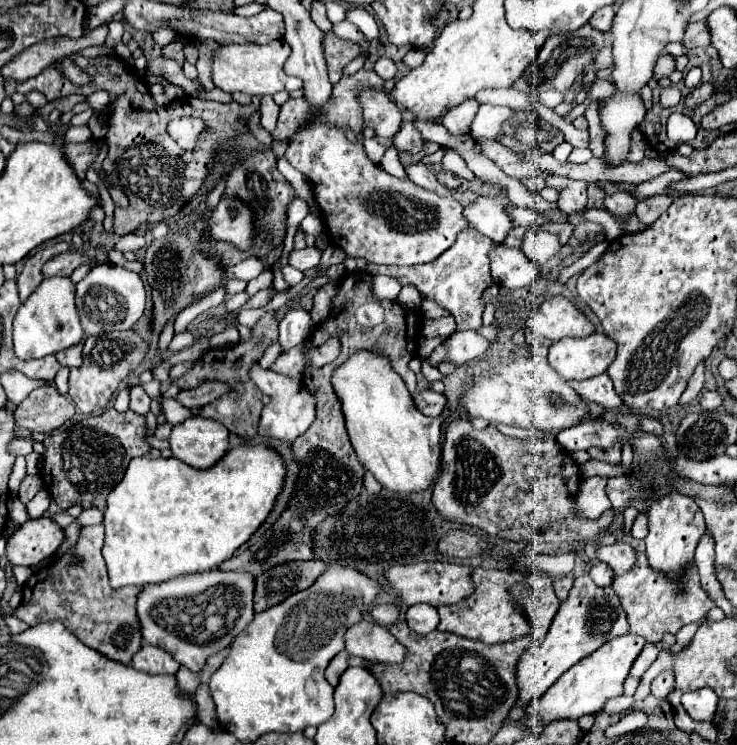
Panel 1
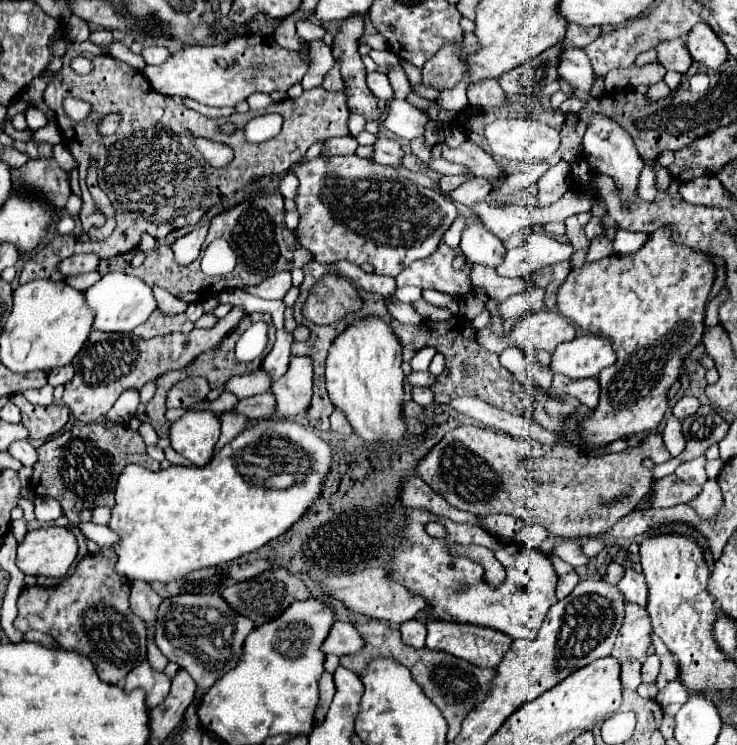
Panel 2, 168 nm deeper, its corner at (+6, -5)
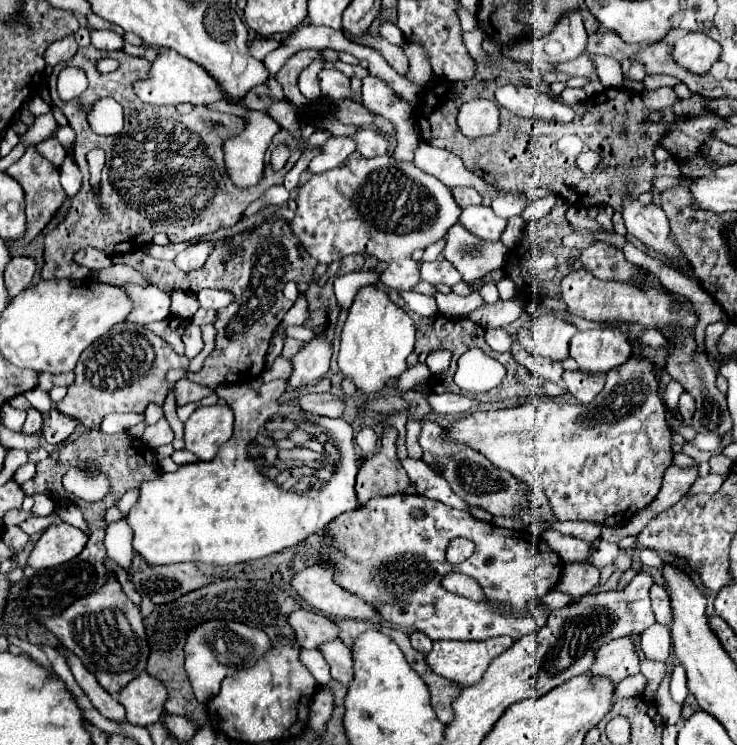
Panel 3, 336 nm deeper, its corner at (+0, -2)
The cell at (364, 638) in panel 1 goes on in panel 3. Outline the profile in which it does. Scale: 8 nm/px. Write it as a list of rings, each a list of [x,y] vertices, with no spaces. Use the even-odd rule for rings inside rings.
[[[302,608],[288,616],[288,624],[302,648],[318,648],[318,644],[330,642],[338,636],[338,626],[330,618]]]

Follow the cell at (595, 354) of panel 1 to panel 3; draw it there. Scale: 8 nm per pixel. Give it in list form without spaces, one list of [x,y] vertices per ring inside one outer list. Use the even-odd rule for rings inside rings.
[[[586,330],[570,340],[570,356],[578,362],[580,370],[590,374],[606,374],[608,370],[624,364],[632,356],[632,346],[626,334],[618,330]]]

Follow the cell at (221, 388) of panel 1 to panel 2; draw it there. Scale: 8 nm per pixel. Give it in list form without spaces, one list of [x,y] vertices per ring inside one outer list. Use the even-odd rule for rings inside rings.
[[[266,391],[262,395],[238,399],[238,405],[232,409],[232,413],[244,415],[248,419],[268,419],[274,413],[274,397],[270,391]]]

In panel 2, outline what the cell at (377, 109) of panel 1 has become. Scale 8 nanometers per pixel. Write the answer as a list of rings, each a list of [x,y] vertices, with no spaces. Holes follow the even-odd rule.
[[[348,17],[342,25],[340,35],[334,37],[332,55],[342,67],[348,109],[362,115],[366,121],[378,121],[382,119],[382,111],[378,109],[378,99],[374,99],[374,95],[370,95],[370,89],[366,87],[366,69],[358,53],[358,39],[362,37],[362,31],[362,17]]]

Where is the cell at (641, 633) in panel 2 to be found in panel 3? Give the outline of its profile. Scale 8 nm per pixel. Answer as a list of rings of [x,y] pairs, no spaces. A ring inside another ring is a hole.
[[[622,636],[600,646],[600,652],[596,652],[596,660],[588,672],[592,676],[608,678],[612,684],[618,684],[624,678],[638,674],[640,658],[632,640],[628,636]]]

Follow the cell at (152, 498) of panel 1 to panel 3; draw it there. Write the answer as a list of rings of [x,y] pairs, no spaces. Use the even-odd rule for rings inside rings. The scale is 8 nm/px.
[[[284,380],[262,384],[258,390],[246,384],[222,384],[214,390],[234,410],[234,436],[220,448],[214,460],[184,464],[176,472],[162,474],[140,486],[140,500],[130,510],[128,524],[132,522],[134,530],[132,546],[146,562],[204,562],[228,566],[266,558],[300,544],[336,516],[360,508],[354,490],[358,474],[354,430],[346,420],[326,416],[320,420],[320,424],[336,436],[336,446],[322,448],[320,458],[308,458],[308,466],[300,468],[298,460],[278,464],[278,460],[268,462],[262,458],[262,462],[258,462],[250,452],[256,432],[268,422],[268,416],[302,410],[300,406],[278,402],[284,390]]]

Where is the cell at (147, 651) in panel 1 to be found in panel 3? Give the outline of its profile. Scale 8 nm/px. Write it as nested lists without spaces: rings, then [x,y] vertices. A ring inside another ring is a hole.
[[[142,672],[132,684],[124,686],[118,694],[118,702],[126,710],[126,720],[136,726],[150,726],[160,720],[164,712],[168,692],[160,680],[154,680],[146,672]]]

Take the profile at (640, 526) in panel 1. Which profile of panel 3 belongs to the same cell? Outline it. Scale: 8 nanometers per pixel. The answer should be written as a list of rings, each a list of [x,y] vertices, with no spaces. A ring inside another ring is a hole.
[[[644,549],[641,552],[640,560],[646,567],[659,568],[663,563],[658,553],[652,549]]]

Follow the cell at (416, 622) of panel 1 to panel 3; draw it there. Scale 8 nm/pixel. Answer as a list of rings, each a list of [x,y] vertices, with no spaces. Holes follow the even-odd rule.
[[[412,632],[410,634],[410,642],[412,642],[412,648],[422,652],[422,654],[428,654],[432,650],[432,640],[422,632]]]

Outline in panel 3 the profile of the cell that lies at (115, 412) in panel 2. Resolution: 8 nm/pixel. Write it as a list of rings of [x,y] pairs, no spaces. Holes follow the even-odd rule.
[[[130,412],[130,414],[108,414],[102,420],[100,428],[106,434],[116,434],[116,432],[124,432],[124,430],[136,426],[142,420],[144,420],[144,414],[134,414],[134,412]]]

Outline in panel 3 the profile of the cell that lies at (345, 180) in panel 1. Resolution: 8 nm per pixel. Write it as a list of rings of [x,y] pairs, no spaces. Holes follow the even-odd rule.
[[[352,154],[338,168],[326,170],[322,174],[314,174],[302,188],[296,198],[296,216],[290,220],[292,234],[304,244],[306,252],[316,258],[320,264],[330,264],[334,260],[342,260],[348,254],[364,254],[376,256],[384,260],[388,268],[382,272],[380,282],[394,290],[414,290],[420,280],[420,270],[412,252],[418,248],[426,248],[448,232],[452,224],[458,222],[460,208],[456,200],[452,200],[452,192],[438,178],[422,172],[414,164],[398,162],[392,156],[376,156],[362,158],[360,154]]]

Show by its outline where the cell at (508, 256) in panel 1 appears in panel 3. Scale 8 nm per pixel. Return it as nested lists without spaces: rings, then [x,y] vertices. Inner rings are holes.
[[[468,206],[460,214],[460,224],[476,234],[482,240],[500,240],[500,234],[506,228],[506,220],[496,216],[488,206]]]

